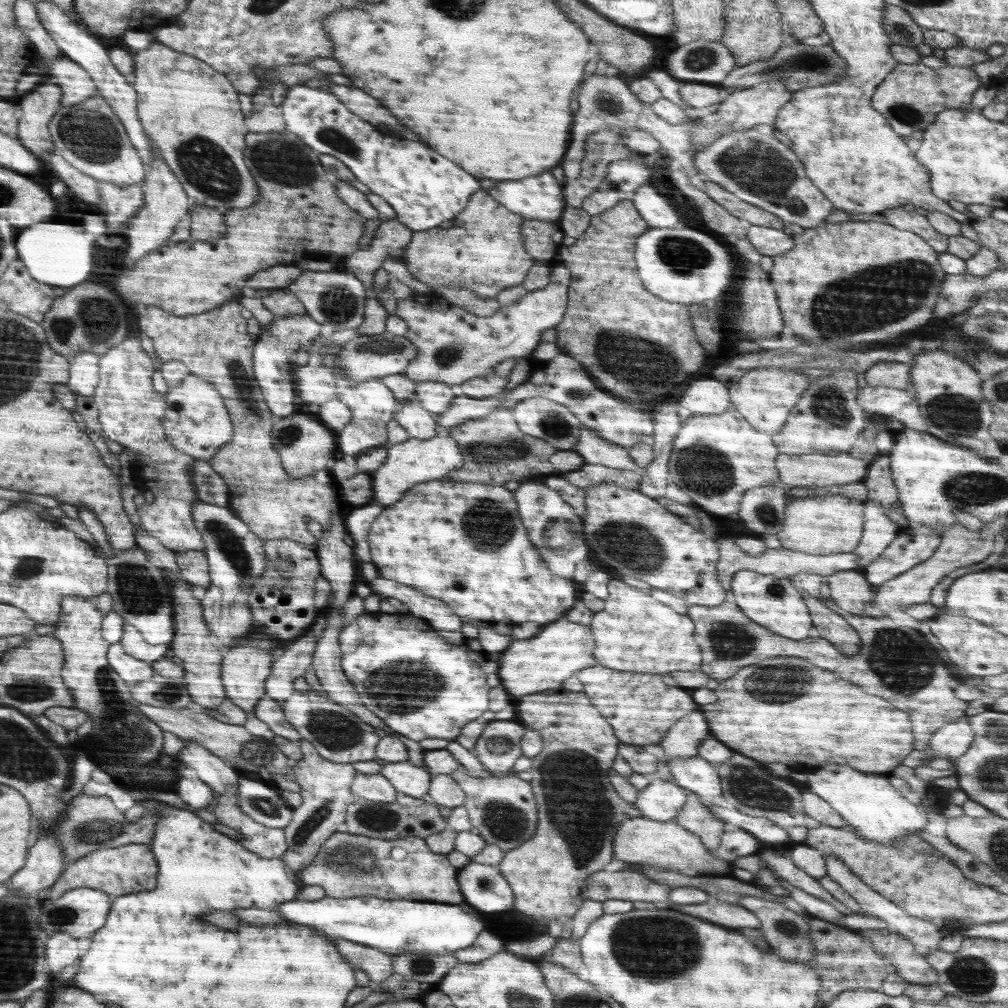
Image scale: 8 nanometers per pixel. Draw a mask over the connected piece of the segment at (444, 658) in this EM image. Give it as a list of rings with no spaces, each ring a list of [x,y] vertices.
[[[372,614],[358,615],[348,626],[345,626],[339,635],[342,652],[342,666],[344,674],[356,686],[360,694],[366,694],[366,702],[376,704],[372,712],[392,712],[394,720],[396,714],[402,718],[408,716],[410,722],[402,722],[402,728],[392,728],[410,740],[424,740],[424,738],[446,738],[452,740],[460,734],[460,728],[466,722],[476,720],[488,710],[488,684],[486,674],[482,672],[480,664],[472,664],[468,648],[458,648],[446,642],[435,629],[430,628],[424,620],[408,614]]]

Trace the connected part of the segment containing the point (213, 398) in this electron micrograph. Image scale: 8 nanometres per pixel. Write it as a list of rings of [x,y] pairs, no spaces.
[[[190,374],[182,380],[180,386],[168,390],[165,400],[168,407],[165,412],[164,430],[169,441],[180,449],[180,452],[208,461],[223,444],[230,442],[231,436],[234,435],[234,422],[223,395],[212,383]]]

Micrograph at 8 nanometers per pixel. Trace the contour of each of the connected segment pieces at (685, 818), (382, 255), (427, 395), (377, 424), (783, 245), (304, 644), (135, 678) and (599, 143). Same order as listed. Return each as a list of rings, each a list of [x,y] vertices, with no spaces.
[[[695,792],[687,794],[687,800],[674,822],[684,827],[684,830],[696,834],[702,846],[710,852],[714,852],[720,846],[720,837],[728,828],[722,819],[713,815],[713,812]]]
[[[395,219],[383,221],[378,230],[374,232],[374,238],[367,250],[357,250],[343,263],[347,272],[355,273],[356,276],[372,289],[374,273],[384,264],[388,258],[403,258],[406,248],[414,232],[406,225]]]
[[[425,380],[417,383],[415,388],[415,399],[427,410],[434,421],[436,421],[436,428],[440,430],[438,436],[444,436],[448,430],[444,426],[438,424],[440,415],[445,413],[451,407],[452,401],[456,394],[453,386],[445,382],[436,382]]]
[[[379,378],[370,379],[352,388],[348,388],[344,392],[344,402],[348,408],[352,408],[352,412],[356,412],[351,422],[344,427],[338,436],[338,444],[342,454],[358,457],[364,452],[383,446],[390,442],[387,440],[387,424],[394,418],[394,412],[398,407],[397,399],[394,397],[391,388],[388,388]]]
[[[752,225],[747,230],[746,238],[762,256],[774,257],[794,247],[791,236],[769,227]]]
[[[308,630],[286,645],[284,652],[274,661],[271,676],[266,680],[266,695],[278,706],[284,706],[284,701],[293,696],[294,679],[303,677],[311,668],[315,643],[313,631]]]
[[[110,643],[107,660],[129,686],[148,680],[155,672],[151,663],[130,656],[120,643]]]
[[[599,130],[591,134],[587,138],[585,149],[586,152],[580,164],[580,174],[576,177],[576,180],[562,185],[566,208],[581,208],[583,200],[590,196],[602,184],[608,172],[608,165],[611,162],[615,160],[626,160],[631,158],[634,153],[638,153],[631,151],[623,143],[622,137],[618,133],[608,130]]]

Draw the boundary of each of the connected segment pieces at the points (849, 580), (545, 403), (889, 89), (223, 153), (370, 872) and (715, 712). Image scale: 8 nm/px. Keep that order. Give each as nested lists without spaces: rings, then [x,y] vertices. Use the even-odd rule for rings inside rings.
[[[854,570],[836,572],[827,579],[827,582],[830,586],[830,596],[834,598],[834,602],[852,614],[862,612],[864,610],[862,606],[874,600],[872,585],[866,582],[866,578],[862,574],[854,572]]]
[[[544,397],[517,402],[511,408],[518,428],[538,436],[558,450],[573,450],[578,440],[578,418],[564,405]]]
[[[923,63],[897,65],[876,87],[872,108],[880,112],[890,128],[900,136],[912,136],[915,132],[924,132],[932,124],[939,112],[948,108],[968,106],[974,93],[982,85],[970,66],[954,67],[946,65],[938,69]]]
[[[157,40],[151,42],[146,50],[135,51],[133,60],[135,67],[131,79],[134,80],[135,91],[140,92],[140,120],[144,120],[143,128],[156,143],[188,198],[194,198],[196,204],[218,209],[224,215],[233,208],[251,207],[259,199],[259,187],[246,165],[248,130],[244,128],[244,113],[238,102],[238,92],[230,86],[228,78],[216,72],[212,65],[208,66],[206,61],[178,52]]]
[[[336,832],[300,875],[302,883],[321,886],[326,891],[326,897],[330,898],[372,895],[386,900],[456,905],[465,900],[459,889],[457,872],[458,869],[450,864],[446,855],[432,852],[422,838],[379,840],[360,834]]]
[[[770,658],[756,666],[740,668],[736,676],[724,680],[716,688],[718,700],[702,706],[702,714],[710,726],[710,732],[732,750],[754,758],[758,762],[784,762],[792,768],[812,768],[826,764],[848,764],[862,772],[888,772],[900,765],[913,751],[914,734],[911,720],[902,710],[890,706],[880,696],[870,695],[857,684],[834,676],[834,672],[822,670],[806,662],[804,658]],[[754,692],[774,692],[774,700],[758,698]]]

